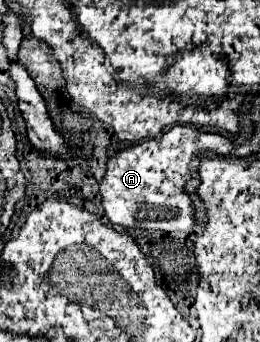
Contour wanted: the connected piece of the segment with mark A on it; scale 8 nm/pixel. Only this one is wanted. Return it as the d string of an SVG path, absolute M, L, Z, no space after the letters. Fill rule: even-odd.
M177 125L163 137L143 141L117 153L115 157L109 159L105 179L101 181L105 215L109 217L111 223L121 227L137 227L149 231L159 229L171 233L175 225L177 231L191 233L197 225L197 219L193 201L185 191L187 183L191 181L191 171L187 165L193 159L223 147L231 149L227 139L221 143L219 137L213 133L203 133L193 127Z

